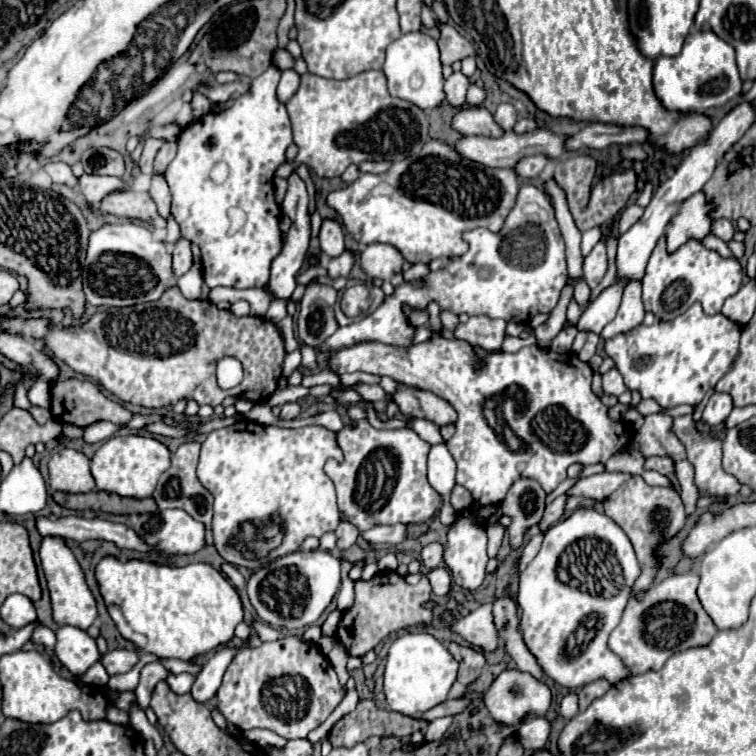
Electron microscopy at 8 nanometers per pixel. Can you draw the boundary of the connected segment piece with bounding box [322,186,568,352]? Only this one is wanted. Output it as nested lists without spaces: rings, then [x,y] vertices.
[[[522,186],[514,210],[498,234],[490,232],[488,228],[474,228],[464,234],[464,240],[470,244],[470,250],[462,258],[450,260],[446,270],[430,272],[426,278],[428,286],[398,286],[394,296],[388,296],[374,314],[364,316],[360,322],[350,326],[338,328],[324,342],[322,350],[332,352],[342,346],[352,346],[366,340],[410,346],[412,328],[400,310],[404,302],[412,308],[426,308],[430,300],[436,300],[440,308],[448,308],[454,314],[486,314],[490,318],[504,318],[506,322],[530,322],[532,316],[554,310],[560,300],[560,292],[568,282],[568,268],[564,238],[560,238],[560,228],[556,226],[552,204],[542,190],[534,186]]]

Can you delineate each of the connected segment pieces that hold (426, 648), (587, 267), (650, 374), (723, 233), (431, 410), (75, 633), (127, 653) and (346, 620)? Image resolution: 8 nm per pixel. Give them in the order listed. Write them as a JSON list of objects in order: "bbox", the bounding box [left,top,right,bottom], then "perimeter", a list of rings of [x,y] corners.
[{"bbox":[384,634,458,716],"perimeter":[[[406,634],[402,638],[398,638],[388,652],[388,660],[386,660],[386,672],[384,672],[384,694],[386,694],[386,702],[390,706],[390,710],[406,714],[406,716],[414,716],[416,712],[426,712],[434,706],[438,706],[440,702],[446,700],[452,684],[456,682],[456,672],[458,672],[458,662],[452,658],[452,654],[430,634]]]},{"bbox":[584,242,608,288],"perimeter":[[[598,242],[594,250],[584,258],[584,278],[590,288],[596,288],[608,270],[608,254],[604,242]]]},{"bbox":[606,302,740,410],"perimeter":[[[696,302],[674,320],[658,320],[652,326],[640,324],[630,332],[606,340],[606,354],[614,358],[628,390],[640,392],[642,398],[654,398],[664,410],[680,404],[696,406],[734,366],[740,350],[740,332],[740,324],[722,312],[704,314]]]},{"bbox":[712,218,734,242],"perimeter":[[[724,218],[712,222],[712,234],[718,236],[718,238],[722,238],[724,242],[728,242],[728,240],[732,238],[732,234],[734,234],[732,222],[730,222],[730,220],[724,220]]]},{"bbox":[392,386,456,426],"perimeter":[[[400,386],[392,400],[398,404],[400,412],[408,418],[426,418],[434,422],[436,426],[450,426],[456,424],[456,410],[442,400],[440,396],[428,392],[428,390],[418,390],[410,386]]]},{"bbox":[54,626,100,676],"perimeter":[[[60,626],[54,650],[60,662],[76,676],[82,676],[94,662],[100,660],[94,638],[90,638],[86,630],[76,630],[74,626]]]},{"bbox":[102,650,138,676],"perimeter":[[[114,650],[102,656],[102,664],[110,676],[114,674],[124,674],[132,670],[138,662],[138,652],[134,650]]]},{"bbox":[336,570,434,658],"perimeter":[[[384,570],[370,580],[360,578],[354,582],[354,594],[354,604],[344,612],[336,630],[338,642],[350,656],[362,658],[388,634],[416,624],[430,624],[434,620],[434,612],[428,606],[414,602],[414,588],[398,572]]]}]

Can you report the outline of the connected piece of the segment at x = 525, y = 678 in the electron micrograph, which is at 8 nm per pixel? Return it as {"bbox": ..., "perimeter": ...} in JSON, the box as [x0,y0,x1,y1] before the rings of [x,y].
{"bbox":[484,670,552,724],"perimeter":[[[504,670],[496,682],[484,692],[484,702],[492,714],[494,720],[498,722],[506,722],[506,724],[518,724],[522,718],[538,714],[544,716],[548,706],[550,706],[552,694],[550,688],[544,682],[538,682],[536,678],[532,678],[530,674],[524,674],[520,670]]]}

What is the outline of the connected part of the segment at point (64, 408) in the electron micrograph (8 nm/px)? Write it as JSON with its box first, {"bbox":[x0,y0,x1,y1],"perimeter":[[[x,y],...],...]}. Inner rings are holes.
{"bbox":[50,378,132,428],"perimeter":[[[60,378],[56,380],[52,386],[50,386],[50,410],[52,410],[52,416],[58,420],[58,422],[66,422],[66,424],[72,424],[72,426],[80,426],[80,428],[86,428],[94,422],[100,422],[100,420],[108,420],[108,422],[114,422],[118,426],[124,426],[132,420],[132,412],[122,406],[120,402],[114,402],[110,398],[106,398],[100,388],[94,384],[94,382],[88,382],[88,380],[78,380],[78,378]]]}

